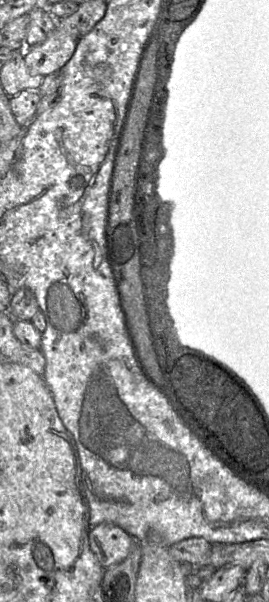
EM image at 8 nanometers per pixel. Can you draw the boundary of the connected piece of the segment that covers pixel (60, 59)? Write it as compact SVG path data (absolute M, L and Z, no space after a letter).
M56 20L56 27L44 42L25 47L25 63L33 74L47 76L58 72L73 56L78 40L59 29Z

